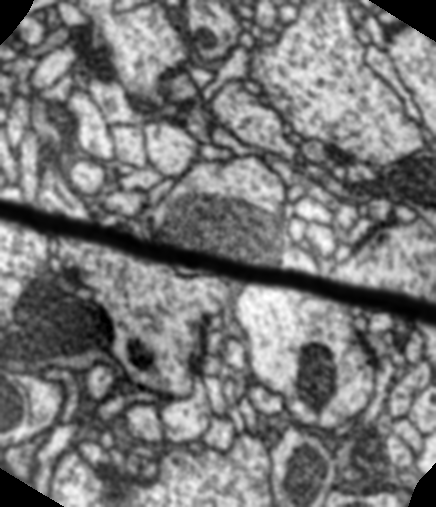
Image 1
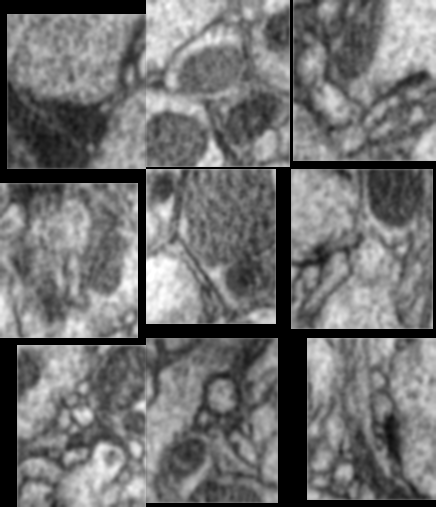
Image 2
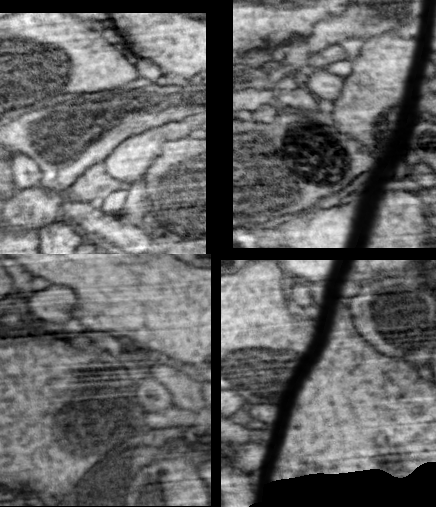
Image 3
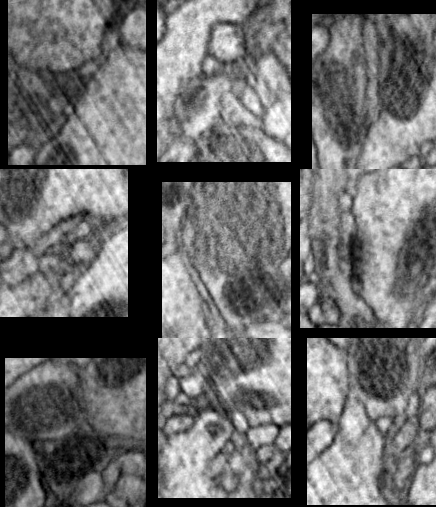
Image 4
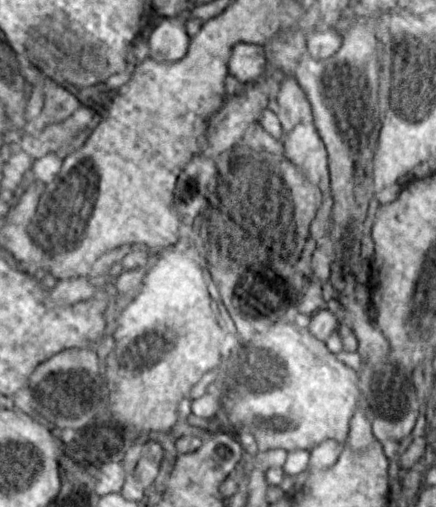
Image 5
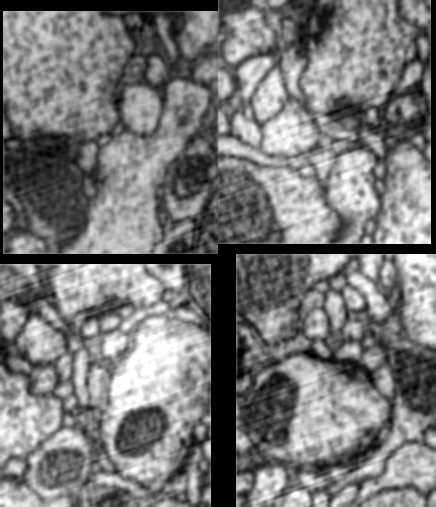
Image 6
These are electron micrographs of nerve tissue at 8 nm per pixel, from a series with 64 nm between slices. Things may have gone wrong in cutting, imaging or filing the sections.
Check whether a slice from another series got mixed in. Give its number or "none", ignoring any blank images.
none

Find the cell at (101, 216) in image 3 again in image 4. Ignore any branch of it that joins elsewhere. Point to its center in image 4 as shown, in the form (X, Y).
(199, 108)

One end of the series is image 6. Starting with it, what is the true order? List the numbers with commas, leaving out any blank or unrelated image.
6, 1, 2, 4, 5, 3

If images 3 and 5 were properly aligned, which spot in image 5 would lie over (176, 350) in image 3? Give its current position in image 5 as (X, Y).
(104, 131)

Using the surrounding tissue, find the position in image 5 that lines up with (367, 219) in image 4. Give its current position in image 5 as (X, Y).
(386, 247)

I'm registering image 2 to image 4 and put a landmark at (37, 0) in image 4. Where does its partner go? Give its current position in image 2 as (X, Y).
(53, 38)

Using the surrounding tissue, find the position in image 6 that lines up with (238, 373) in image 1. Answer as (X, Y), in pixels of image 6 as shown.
(106, 355)

